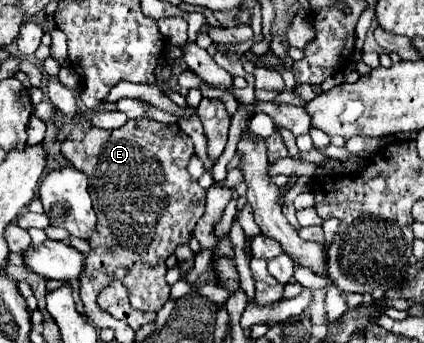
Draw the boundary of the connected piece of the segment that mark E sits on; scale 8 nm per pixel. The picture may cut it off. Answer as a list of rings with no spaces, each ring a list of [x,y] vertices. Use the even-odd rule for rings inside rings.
[[[128,120],[122,128],[100,130],[100,128],[74,128],[62,142],[62,154],[74,164],[76,170],[88,176],[90,196],[94,212],[98,216],[96,232],[90,236],[92,252],[86,256],[86,272],[82,272],[80,292],[100,292],[114,280],[122,282],[130,294],[130,306],[136,310],[158,312],[154,304],[154,292],[170,292],[170,284],[164,280],[166,258],[176,250],[178,244],[190,240],[196,222],[204,214],[206,192],[200,184],[194,184],[186,176],[188,150],[194,150],[192,140],[178,128],[156,120]]]

